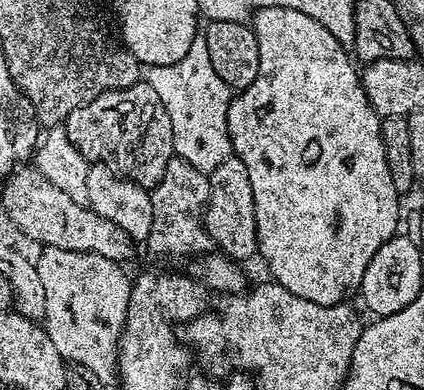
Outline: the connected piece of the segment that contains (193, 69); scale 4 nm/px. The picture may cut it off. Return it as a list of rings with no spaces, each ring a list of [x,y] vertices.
[[[201,35],[195,36],[193,43],[189,43],[189,51],[185,51],[185,56],[177,59],[177,63],[146,66],[145,83],[157,91],[169,115],[175,156],[193,163],[197,171],[208,175],[233,156],[229,135],[229,107],[233,90],[227,86],[225,79],[221,79],[221,75],[217,75],[217,71],[213,71],[209,47],[205,47],[205,39]]]

